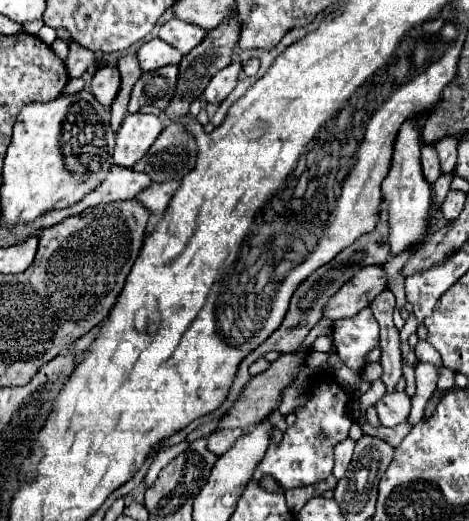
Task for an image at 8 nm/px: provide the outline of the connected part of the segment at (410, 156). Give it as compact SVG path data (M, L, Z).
M410 117L408 121L402 123L400 133L396 135L394 141L394 153L392 153L392 163L386 179L382 181L382 197L384 203L388 205L388 245L390 253L398 255L400 251L420 243L426 235L428 229L428 207L432 199L430 183L422 175L420 169L420 127L422 119L420 117Z

